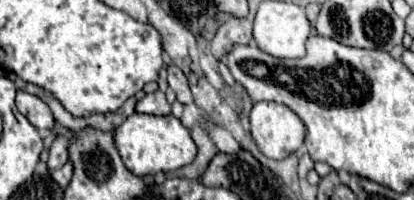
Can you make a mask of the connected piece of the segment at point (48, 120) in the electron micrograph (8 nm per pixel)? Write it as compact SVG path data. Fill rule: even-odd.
M18 91L16 107L38 131L50 131L54 127L52 111L40 97L30 95L26 91Z

